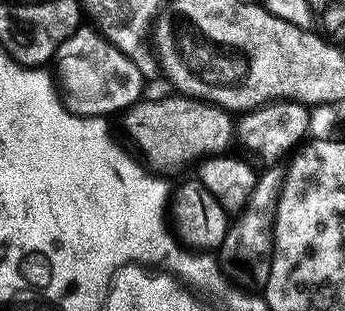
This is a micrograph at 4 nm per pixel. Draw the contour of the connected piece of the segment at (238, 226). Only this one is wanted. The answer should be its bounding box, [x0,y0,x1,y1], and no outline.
[216,164,282,291]

